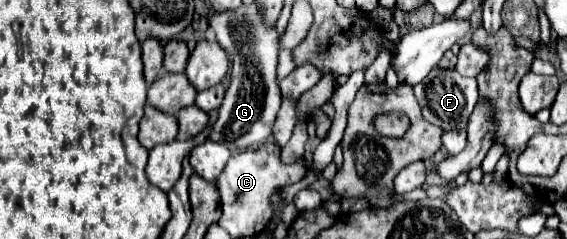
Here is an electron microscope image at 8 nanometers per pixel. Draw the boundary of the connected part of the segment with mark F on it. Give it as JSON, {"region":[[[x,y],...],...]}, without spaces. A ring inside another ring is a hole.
{"region":[[[432,69],[428,77],[414,87],[416,99],[420,103],[422,115],[432,125],[448,131],[448,129],[466,129],[468,117],[474,111],[474,105],[478,101],[478,85],[474,79],[458,75],[454,69]]]}

